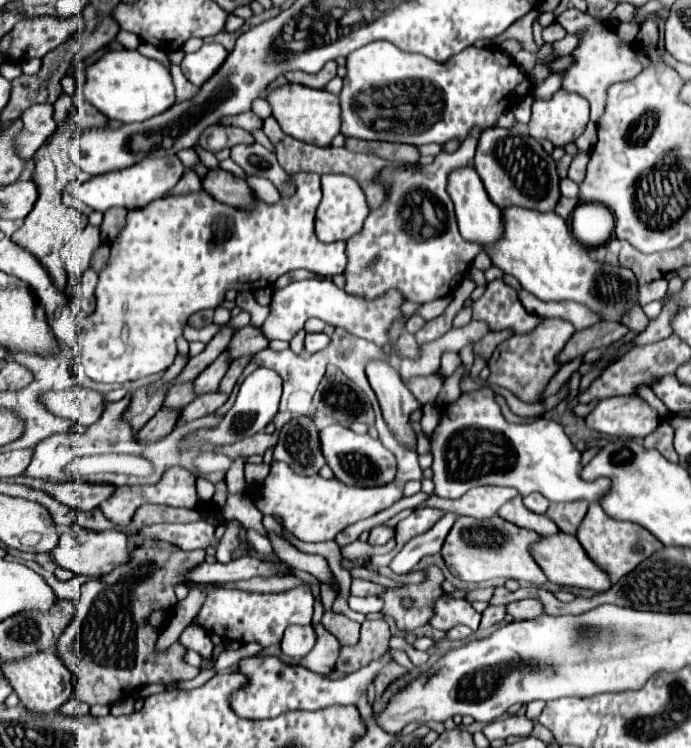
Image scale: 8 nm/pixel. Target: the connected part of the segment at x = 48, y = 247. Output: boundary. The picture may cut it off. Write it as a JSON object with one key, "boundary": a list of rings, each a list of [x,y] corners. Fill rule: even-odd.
{"boundary":[[[70,116],[68,120],[58,128],[58,132],[54,132],[48,142],[36,152],[36,174],[34,180],[38,182],[38,190],[40,196],[32,208],[32,212],[24,218],[24,224],[12,234],[12,242],[22,246],[26,252],[34,254],[34,258],[38,258],[38,262],[42,262],[42,266],[46,268],[46,272],[50,274],[52,282],[56,282],[58,288],[66,288],[66,270],[60,258],[60,248],[64,246],[64,242],[78,230],[82,230],[86,226],[86,216],[80,214],[74,208],[62,206],[62,190],[66,188],[68,180],[62,176],[64,174],[64,164],[73,164],[78,160],[80,154],[80,135],[72,137],[74,130],[70,124]]]}

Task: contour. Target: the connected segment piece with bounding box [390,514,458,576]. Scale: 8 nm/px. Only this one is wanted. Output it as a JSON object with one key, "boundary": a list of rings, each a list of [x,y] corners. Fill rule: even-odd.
{"boundary":[[[446,514],[446,518],[438,520],[438,524],[434,528],[430,528],[426,534],[420,534],[420,536],[414,536],[412,540],[408,540],[404,544],[404,548],[396,554],[396,558],[390,562],[390,570],[398,576],[408,574],[424,556],[436,554],[442,548],[444,538],[450,532],[456,518],[458,518],[456,514]]]}

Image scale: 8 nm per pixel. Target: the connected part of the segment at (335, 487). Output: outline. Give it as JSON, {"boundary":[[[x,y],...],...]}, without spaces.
{"boundary":[[[274,462],[266,480],[254,488],[252,500],[262,514],[282,518],[282,526],[302,542],[324,542],[334,540],[338,532],[346,526],[356,524],[358,520],[370,518],[372,514],[392,506],[402,498],[402,490],[394,482],[378,488],[358,488],[346,486],[338,478],[322,478],[320,474],[314,476],[300,476],[290,470],[284,462]]]}

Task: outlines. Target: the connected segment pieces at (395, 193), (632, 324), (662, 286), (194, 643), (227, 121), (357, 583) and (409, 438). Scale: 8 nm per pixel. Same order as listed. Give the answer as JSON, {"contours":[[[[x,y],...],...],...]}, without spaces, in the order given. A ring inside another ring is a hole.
{"contours":[[[[478,128],[472,130],[466,142],[462,142],[462,146],[454,154],[442,152],[428,166],[418,164],[418,170],[384,170],[384,174],[378,176],[378,182],[382,182],[382,186],[390,186],[390,194],[388,200],[378,210],[372,210],[368,214],[364,222],[364,230],[346,242],[348,264],[344,270],[344,278],[346,278],[344,290],[348,294],[356,294],[372,300],[388,292],[390,288],[398,288],[406,296],[406,300],[426,304],[436,298],[448,296],[456,290],[456,286],[464,278],[466,268],[472,264],[474,256],[482,250],[482,246],[478,246],[476,242],[468,242],[460,236],[456,226],[454,206],[446,192],[446,180],[448,180],[448,172],[452,172],[458,166],[466,166],[474,158],[474,150],[480,134],[482,130]],[[404,226],[412,226],[412,234],[406,232]]],[[[638,308],[638,310],[630,310],[630,314],[626,314],[626,318],[622,318],[622,322],[628,324],[630,330],[638,330],[638,332],[642,332],[644,326],[648,326],[650,320],[648,320],[646,314],[642,312],[642,308]]],[[[666,279],[656,280],[652,284],[640,286],[638,290],[639,305],[643,307],[654,300],[662,300],[667,292],[667,286]]],[[[192,622],[192,624],[180,634],[180,642],[182,642],[182,644],[190,644],[192,650],[196,650],[198,654],[202,654],[202,656],[204,656],[204,662],[202,662],[200,670],[208,670],[206,666],[210,666],[210,656],[212,656],[214,649],[214,644],[212,640],[210,640],[208,630],[204,630],[200,624]]],[[[242,112],[242,114],[236,114],[234,118],[222,118],[222,122],[218,122],[218,124],[240,126],[244,130],[254,130],[254,128],[262,126],[262,120],[256,114],[252,114],[252,112]]],[[[358,578],[352,580],[352,594],[356,594],[356,596],[366,596],[366,594],[380,596],[382,590],[386,590],[386,586],[382,586],[382,584],[374,584],[368,580],[358,580]]],[[[388,360],[370,362],[366,376],[378,396],[382,418],[392,436],[408,450],[416,450],[416,432],[410,426],[410,412],[420,408],[410,390],[402,384],[396,366]]]]}

